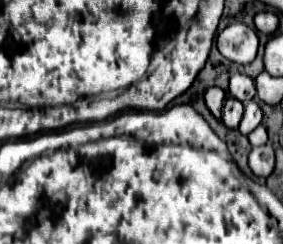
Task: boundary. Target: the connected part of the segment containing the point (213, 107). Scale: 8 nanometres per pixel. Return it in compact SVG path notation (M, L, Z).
M208 87L208 89L206 89L206 105L208 105L210 113L212 113L216 119L220 119L224 99L226 99L226 91L224 91L224 89L220 89L220 87Z

